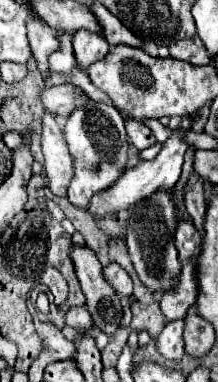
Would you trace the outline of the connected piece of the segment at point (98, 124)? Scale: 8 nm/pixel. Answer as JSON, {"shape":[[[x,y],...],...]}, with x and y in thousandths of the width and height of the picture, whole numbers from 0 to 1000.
{"shape":[[[390,251],[390,272],[344,283],[289,335],[317,403],[335,408],[335,466],[307,492],[312,524],[353,545],[394,552],[417,513],[463,492],[500,492],[546,471],[583,440],[583,346],[564,304],[528,277],[436,267]]]}

